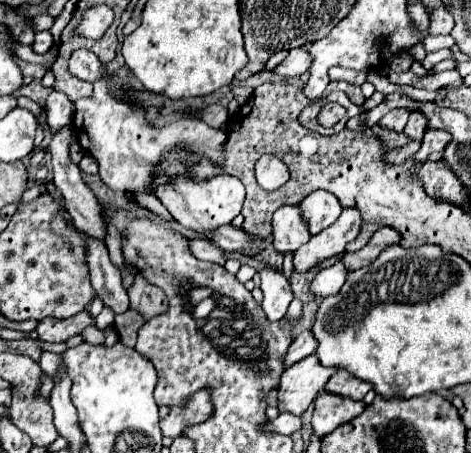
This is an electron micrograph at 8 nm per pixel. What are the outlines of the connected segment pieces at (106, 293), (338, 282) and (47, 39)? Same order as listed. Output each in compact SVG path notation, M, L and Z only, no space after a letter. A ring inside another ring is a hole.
M89 239L89 269L95 295L115 313L125 313L129 309L129 297L121 281L121 271L109 261L107 247L95 239Z
M337 261L335 265L321 269L315 275L315 279L309 285L309 291L313 297L325 299L329 295L335 295L341 289L341 285L345 283L345 277L347 277L347 269L343 269L343 265Z
M41 31L41 33L37 33L37 37L35 37L33 51L35 51L35 53L47 53L47 51L51 49L51 45L53 45L53 35L51 35L51 31Z

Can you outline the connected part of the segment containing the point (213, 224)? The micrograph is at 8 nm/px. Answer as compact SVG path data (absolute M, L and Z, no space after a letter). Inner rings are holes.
M223 173L213 177L213 179L201 181L201 183L193 183L187 177L183 177L183 179L177 179L175 183L155 187L153 193L161 199L161 203L169 209L169 213L181 225L197 231L201 237L209 237L219 227L231 223L241 213L241 205L243 205L243 199L245 199L243 183L237 181L237 177L223 175Z

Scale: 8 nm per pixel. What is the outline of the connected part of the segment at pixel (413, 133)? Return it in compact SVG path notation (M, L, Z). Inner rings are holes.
M414 111L411 112L403 132L411 140L421 141L427 128L428 125L425 116L420 112Z

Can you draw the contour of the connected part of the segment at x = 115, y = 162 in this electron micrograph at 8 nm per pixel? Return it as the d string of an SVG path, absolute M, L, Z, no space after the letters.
M121 67L121 69L117 69L117 71L111 71L111 73L107 73L103 79L99 79L99 81L93 85L91 97L83 97L83 99L75 101L77 111L75 111L75 117L73 117L73 131L75 131L81 147L83 147L89 155L93 155L93 157L97 159L97 163L99 163L99 175L101 175L101 179L103 179L111 189L117 189L117 191L151 189L151 171L153 171L153 165L161 159L161 155L163 155L167 149L177 149L177 147L183 147L183 145L195 147L197 143L201 143L201 145L205 145L205 147L203 147L203 151L201 151L201 149L197 151L197 157L205 155L205 157L211 159L211 161L217 161L217 163L223 161L223 153L221 153L221 145L225 143L225 131L223 131L223 129L213 129L213 127L209 127L205 121L199 121L199 119L181 119L181 121L175 121L175 123L171 123L171 125L157 127L157 125L153 125L153 123L147 119L147 115L149 115L149 111L155 111L155 115L161 115L161 113L159 113L159 111L161 111L159 107L151 107L151 109L147 107L147 109L145 109L145 107L139 105L139 103L133 105L133 101L125 101L125 95L123 95L123 99L121 99L121 97L115 97L113 91L109 91L109 89L113 89L117 83L119 83L119 85L125 85L125 87L131 87L131 85L129 85L129 75L131 75L131 71L129 71L127 67Z

